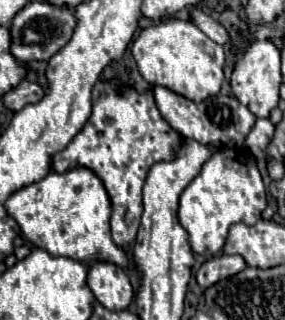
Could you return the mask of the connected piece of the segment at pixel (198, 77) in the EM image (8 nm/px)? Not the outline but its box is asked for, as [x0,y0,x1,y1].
[131,20,225,102]

